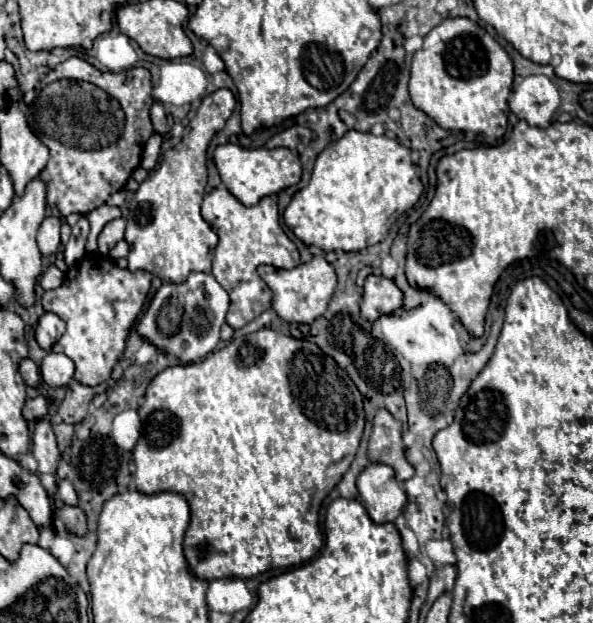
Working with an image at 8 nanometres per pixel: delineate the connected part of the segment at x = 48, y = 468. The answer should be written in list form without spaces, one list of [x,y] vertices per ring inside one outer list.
[[[41,418],[35,424],[31,454],[37,458],[41,474],[57,474],[57,466],[59,466],[61,454],[57,450],[55,434],[53,434],[51,422],[47,418]]]

